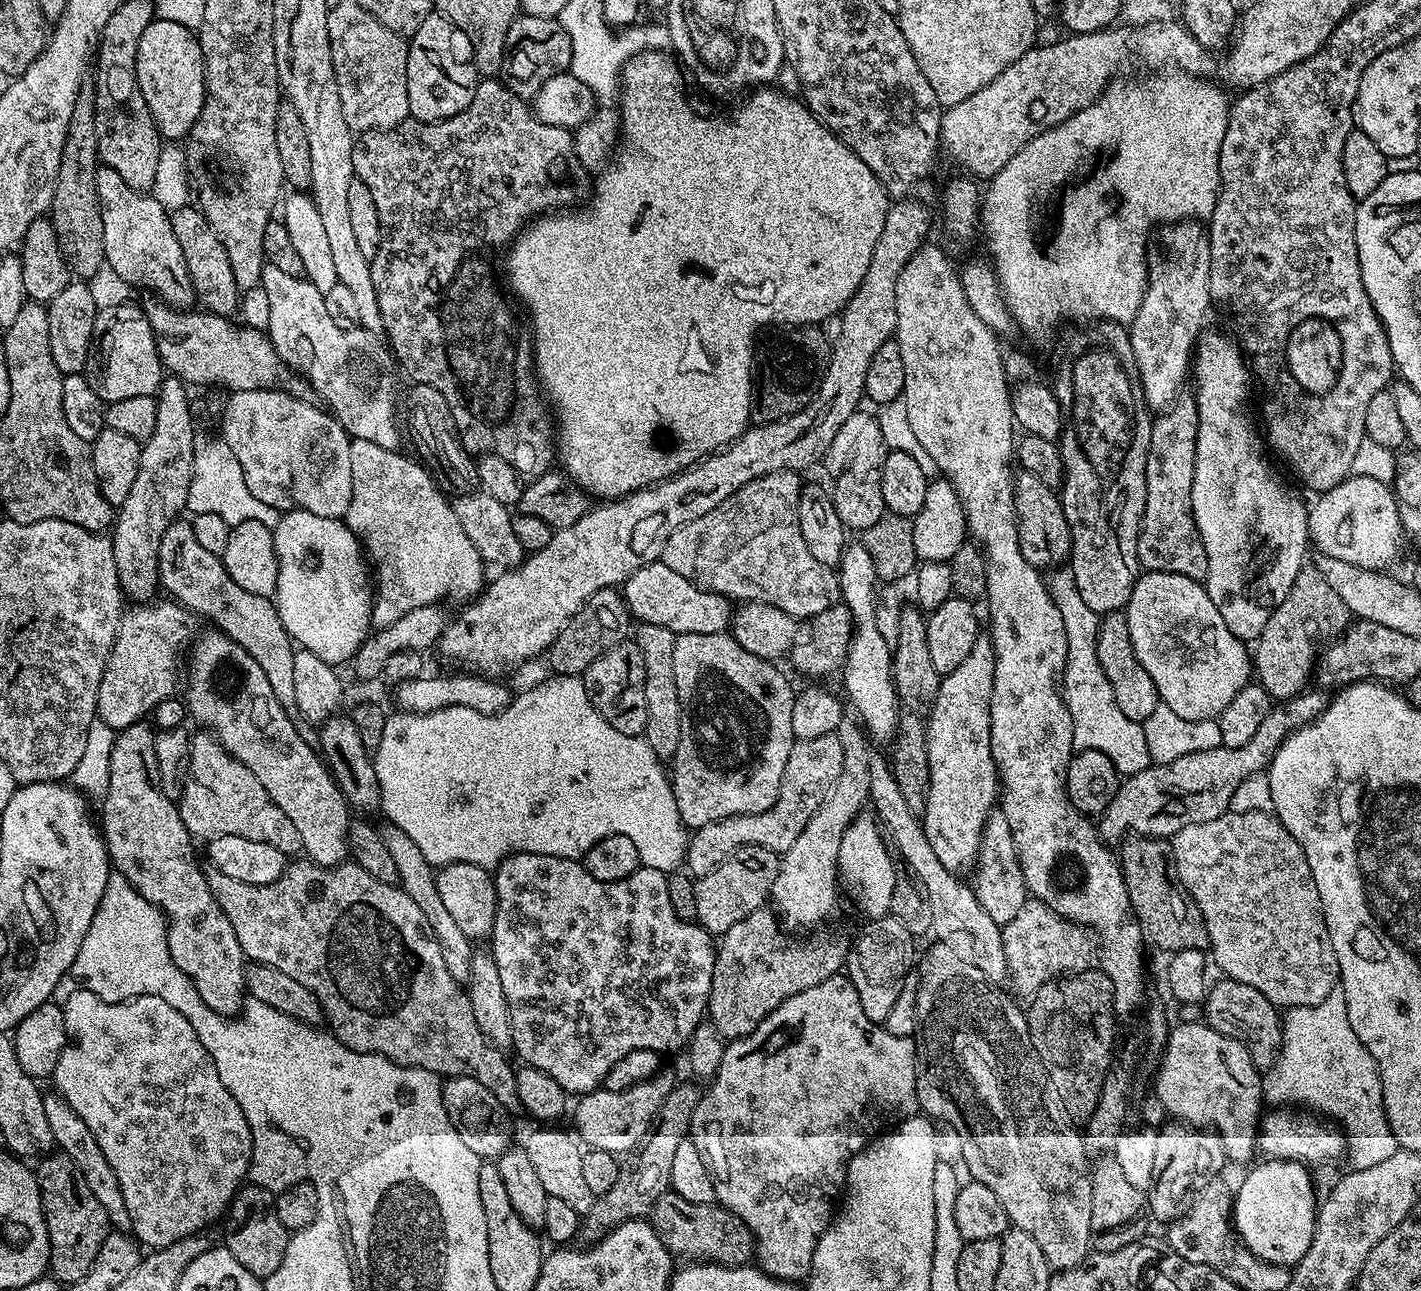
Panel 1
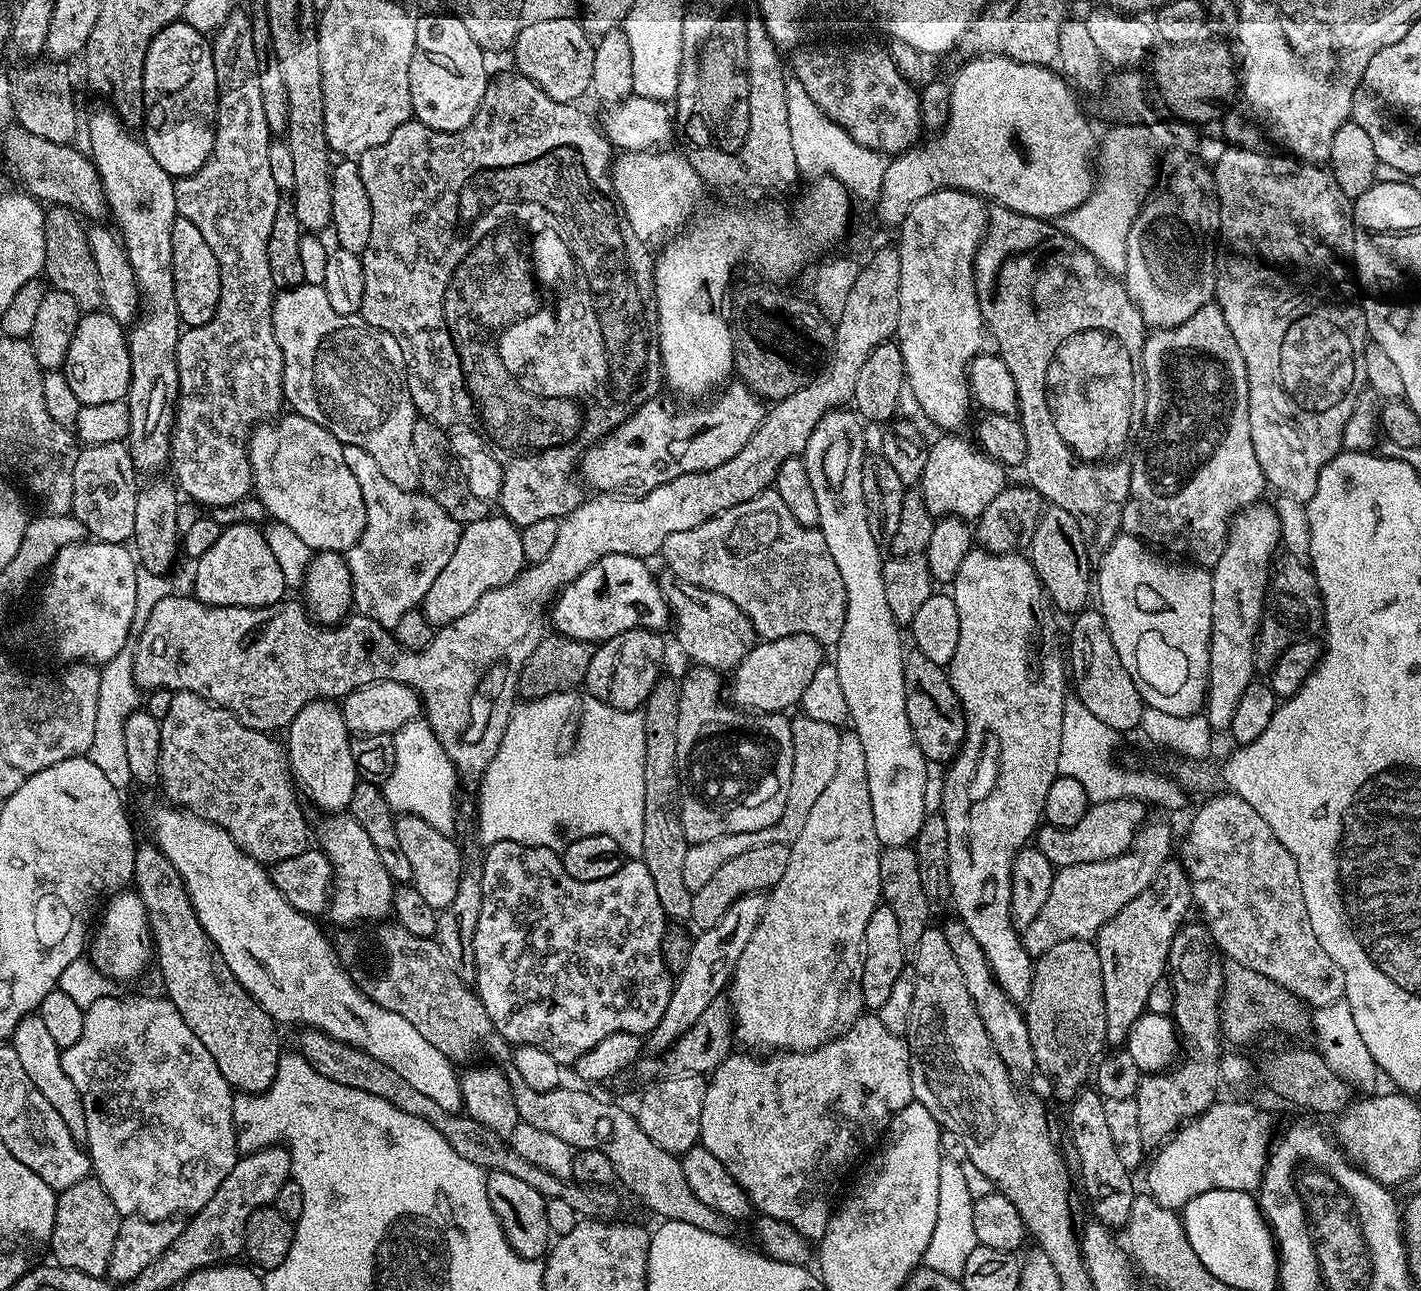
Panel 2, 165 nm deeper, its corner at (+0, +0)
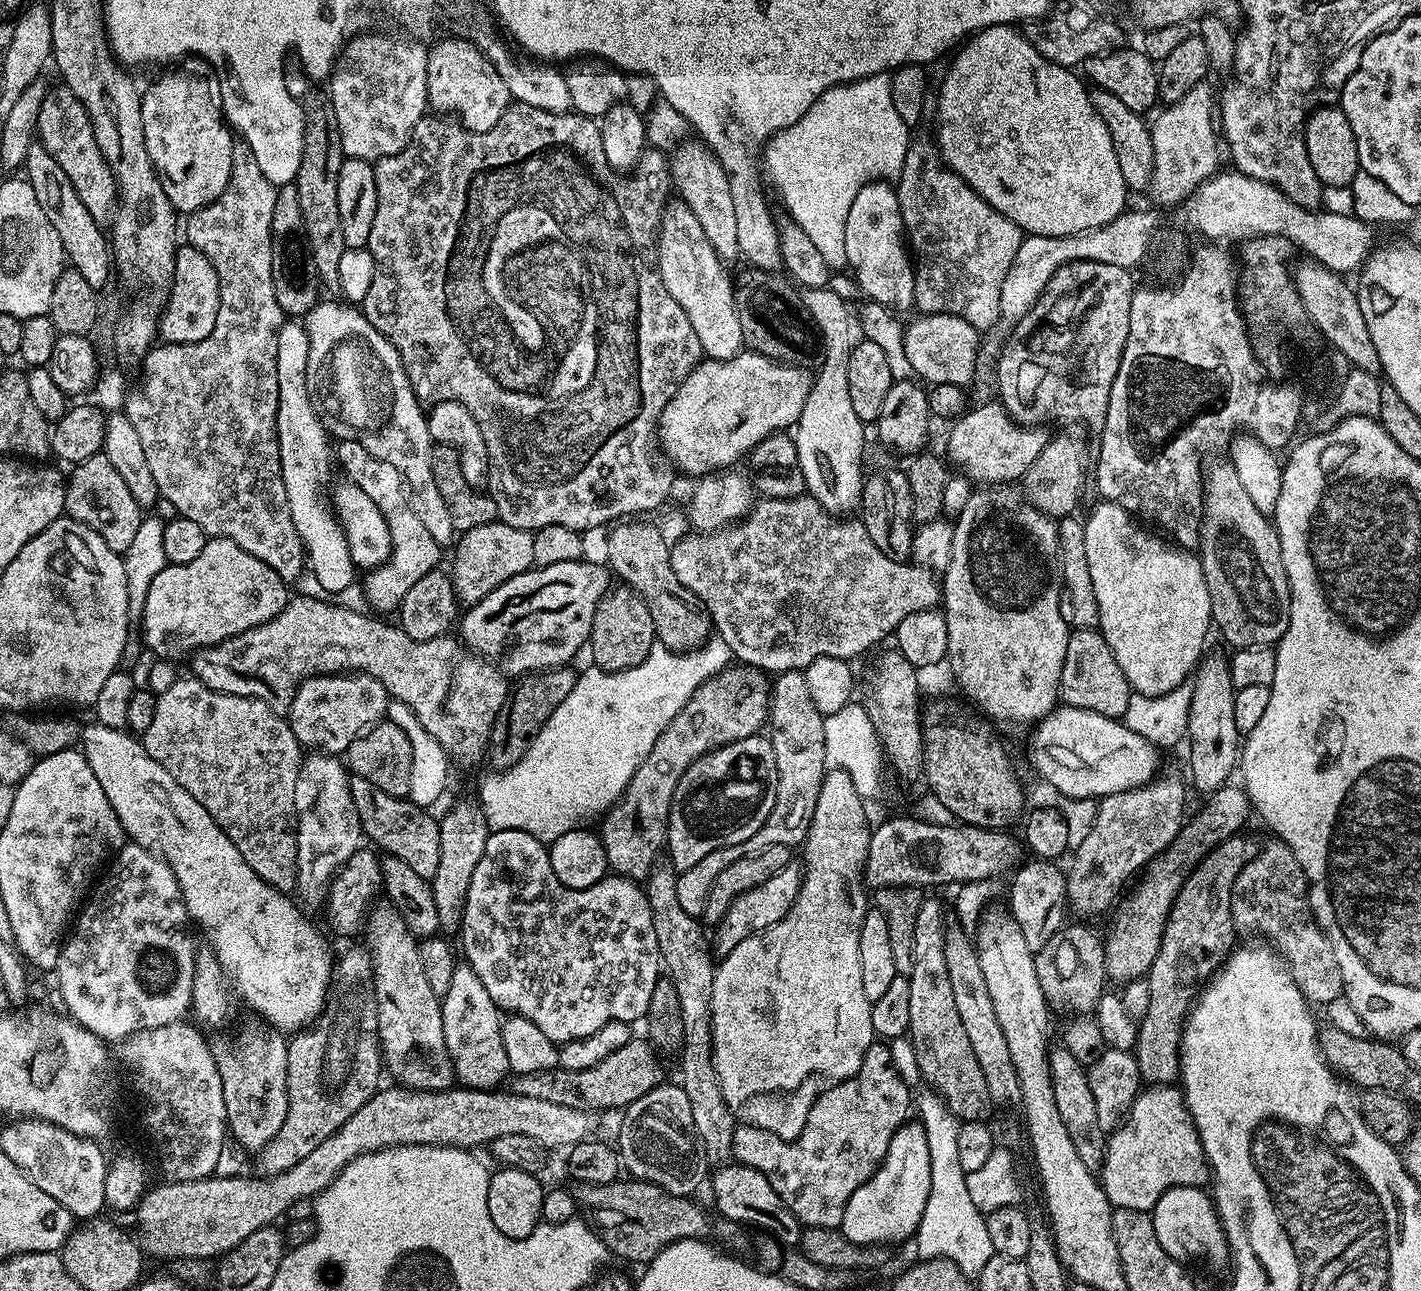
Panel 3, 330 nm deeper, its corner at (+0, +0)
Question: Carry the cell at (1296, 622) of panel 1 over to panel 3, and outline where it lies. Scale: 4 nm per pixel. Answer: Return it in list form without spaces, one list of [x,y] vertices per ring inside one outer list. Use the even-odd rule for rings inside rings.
[[[1231,463],[1207,465],[1204,478],[1204,514],[1198,549],[1202,574],[1206,574],[1206,590],[1210,590],[1210,606],[1215,631],[1224,635],[1229,649],[1272,646],[1286,634],[1290,622],[1290,586],[1286,566],[1282,566],[1282,546],[1275,523],[1254,506],[1250,494],[1238,482]]]

